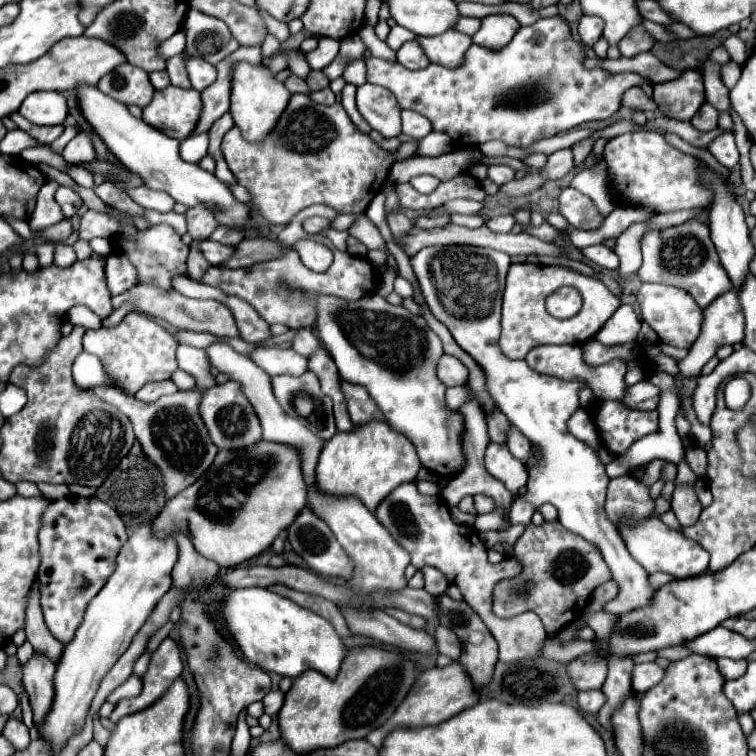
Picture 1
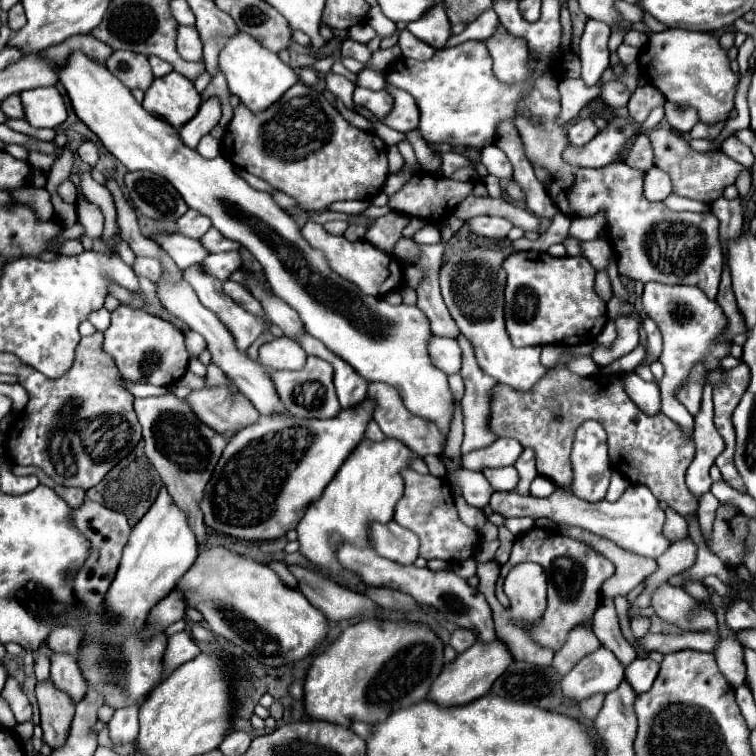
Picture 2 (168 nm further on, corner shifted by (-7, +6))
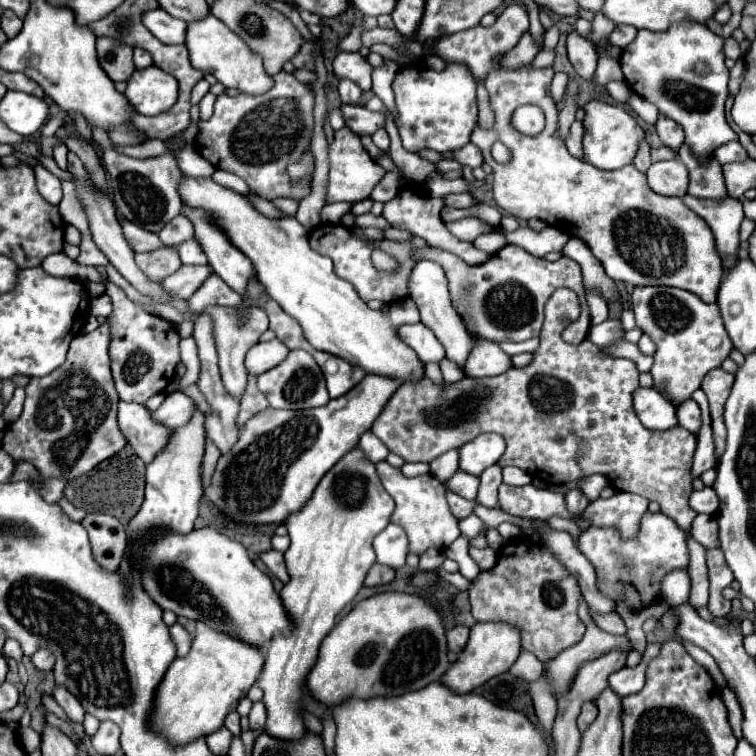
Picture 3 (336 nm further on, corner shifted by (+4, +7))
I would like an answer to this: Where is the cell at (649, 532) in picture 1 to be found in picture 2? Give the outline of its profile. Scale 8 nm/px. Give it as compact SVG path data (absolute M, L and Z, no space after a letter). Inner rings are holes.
M629 485L627 491L615 503L609 503L609 501L589 503L575 495L567 495L563 487L557 487L555 493L545 499L539 499L535 495L519 495L517 491L493 493L489 505L503 517L531 517L531 519L545 517L557 525L565 523L569 527L581 527L617 543L625 551L651 557L651 559L657 559L669 547L669 541L663 535L665 513L659 507L659 501L653 497L653 493L643 485Z

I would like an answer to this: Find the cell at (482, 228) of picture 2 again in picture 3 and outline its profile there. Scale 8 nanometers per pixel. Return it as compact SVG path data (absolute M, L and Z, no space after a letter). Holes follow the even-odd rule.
M474 216L460 218L456 222L448 222L446 226L458 240L464 240L464 242L474 242L480 234L486 234L486 232L490 232L494 228L492 224L486 224L484 220L474 218Z

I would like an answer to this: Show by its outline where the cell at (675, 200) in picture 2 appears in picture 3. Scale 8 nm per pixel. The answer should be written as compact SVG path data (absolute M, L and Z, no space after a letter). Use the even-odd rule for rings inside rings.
M690 194L682 196L682 200L692 212L696 212L698 216L702 216L708 222L708 226L716 238L716 248L718 248L720 256L728 258L728 266L724 266L724 268L730 270L738 260L738 246L740 246L738 228L744 218L740 200L728 196L720 202L716 202L716 200L700 200Z

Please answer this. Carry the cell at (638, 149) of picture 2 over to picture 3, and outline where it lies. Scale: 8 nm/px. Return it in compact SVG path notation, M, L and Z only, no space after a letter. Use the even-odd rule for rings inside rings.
M642 140L642 142L638 144L638 152L636 152L632 164L634 164L640 172L646 172L648 166L652 164L652 160L650 160L650 146L648 146L646 140Z

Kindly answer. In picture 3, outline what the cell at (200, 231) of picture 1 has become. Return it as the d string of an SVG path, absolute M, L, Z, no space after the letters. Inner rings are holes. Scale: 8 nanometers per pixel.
M178 214L176 218L172 218L172 222L168 222L160 232L158 232L160 240L166 246L178 246L186 240L190 240L194 236L194 226L188 218L184 218L182 214Z

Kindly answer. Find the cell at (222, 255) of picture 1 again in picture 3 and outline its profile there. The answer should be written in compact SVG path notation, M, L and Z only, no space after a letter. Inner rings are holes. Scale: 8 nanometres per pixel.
M120 220L120 224L122 224L124 236L126 236L126 240L128 240L128 244L132 246L134 252L152 252L152 250L158 250L160 246L166 246L166 244L160 242L158 234L144 230L144 228L136 226L134 222Z

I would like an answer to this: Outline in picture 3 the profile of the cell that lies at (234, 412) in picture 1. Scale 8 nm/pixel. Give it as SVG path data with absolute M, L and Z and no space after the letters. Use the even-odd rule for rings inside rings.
M172 392L166 396L162 406L152 414L164 426L180 428L180 426L186 426L190 422L190 418L194 416L196 410L198 410L198 406L190 396L186 396L184 392Z

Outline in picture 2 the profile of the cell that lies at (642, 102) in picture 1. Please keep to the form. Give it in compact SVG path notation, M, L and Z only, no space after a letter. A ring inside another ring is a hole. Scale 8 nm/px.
M609 81L609 83L601 85L601 99L609 107L625 107L627 101L629 101L629 97L631 97L631 93L619 81Z

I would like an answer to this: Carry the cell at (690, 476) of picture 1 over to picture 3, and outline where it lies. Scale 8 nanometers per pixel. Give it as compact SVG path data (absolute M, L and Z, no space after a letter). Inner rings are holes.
M644 286L632 292L632 310L636 324L658 346L654 354L654 366L650 370L654 388L670 402L678 404L690 398L700 388L702 378L722 364L734 348L724 322L720 318L718 304L706 304L696 294L668 286Z

